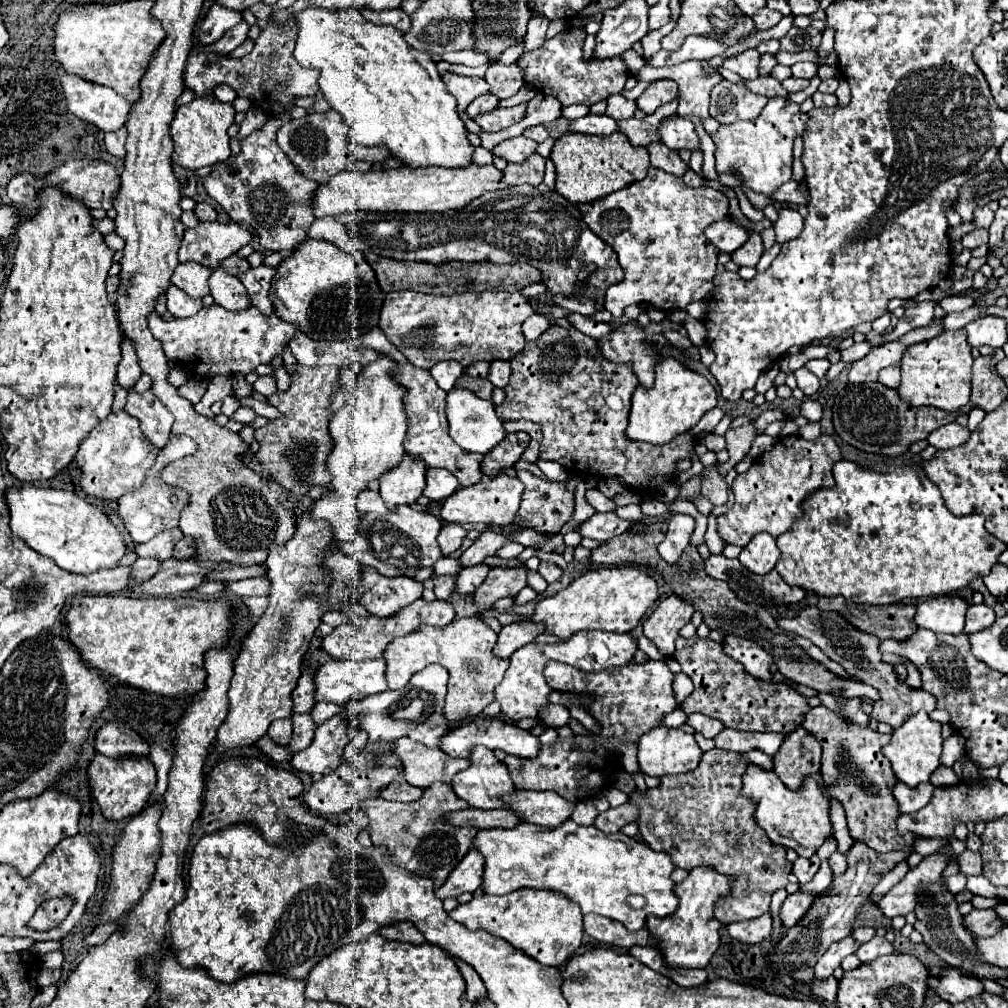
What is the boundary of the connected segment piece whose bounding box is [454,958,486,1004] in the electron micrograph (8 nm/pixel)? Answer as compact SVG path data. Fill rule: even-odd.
M454 958L454 962L458 962L458 968L460 968L460 972L462 972L464 980L466 980L466 998L468 998L472 1004L478 1004L476 1000L486 998L486 988L484 988L482 978L480 978L480 976L476 974L476 970L474 970L472 966L468 966L466 962L456 960L456 958Z

